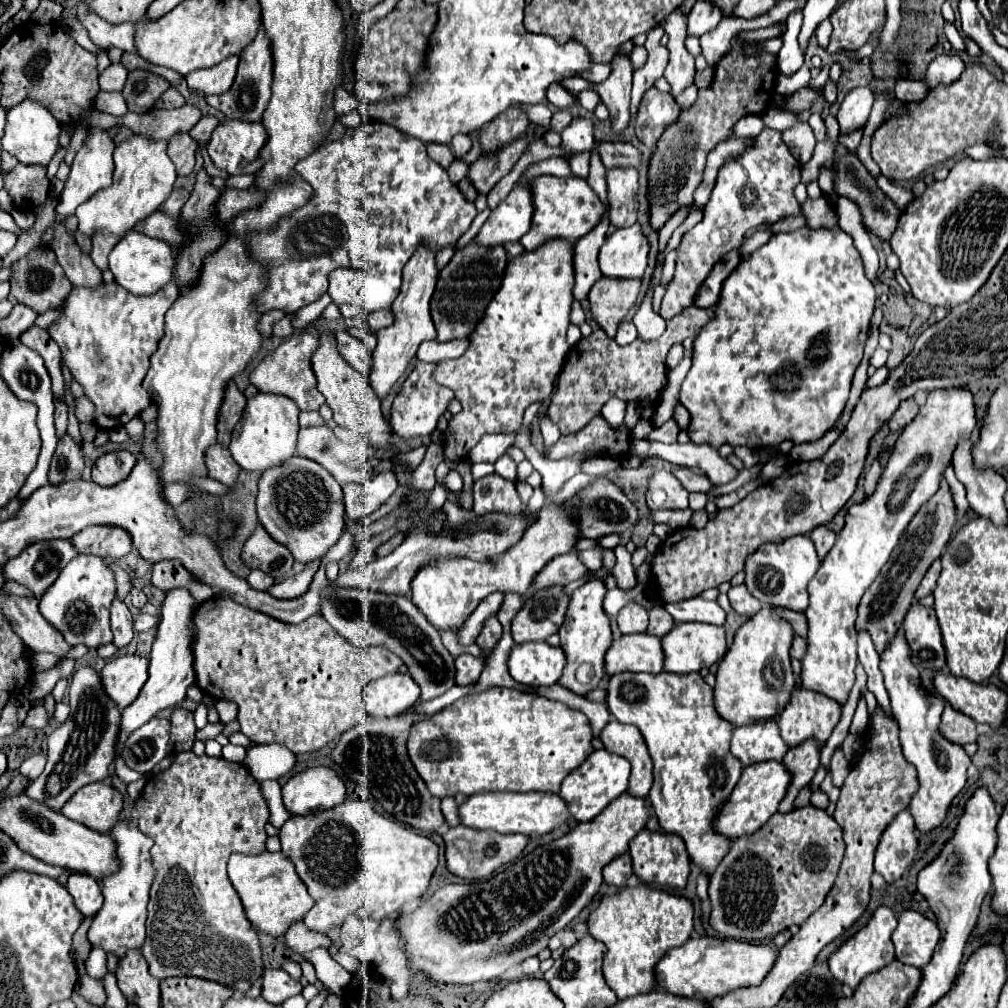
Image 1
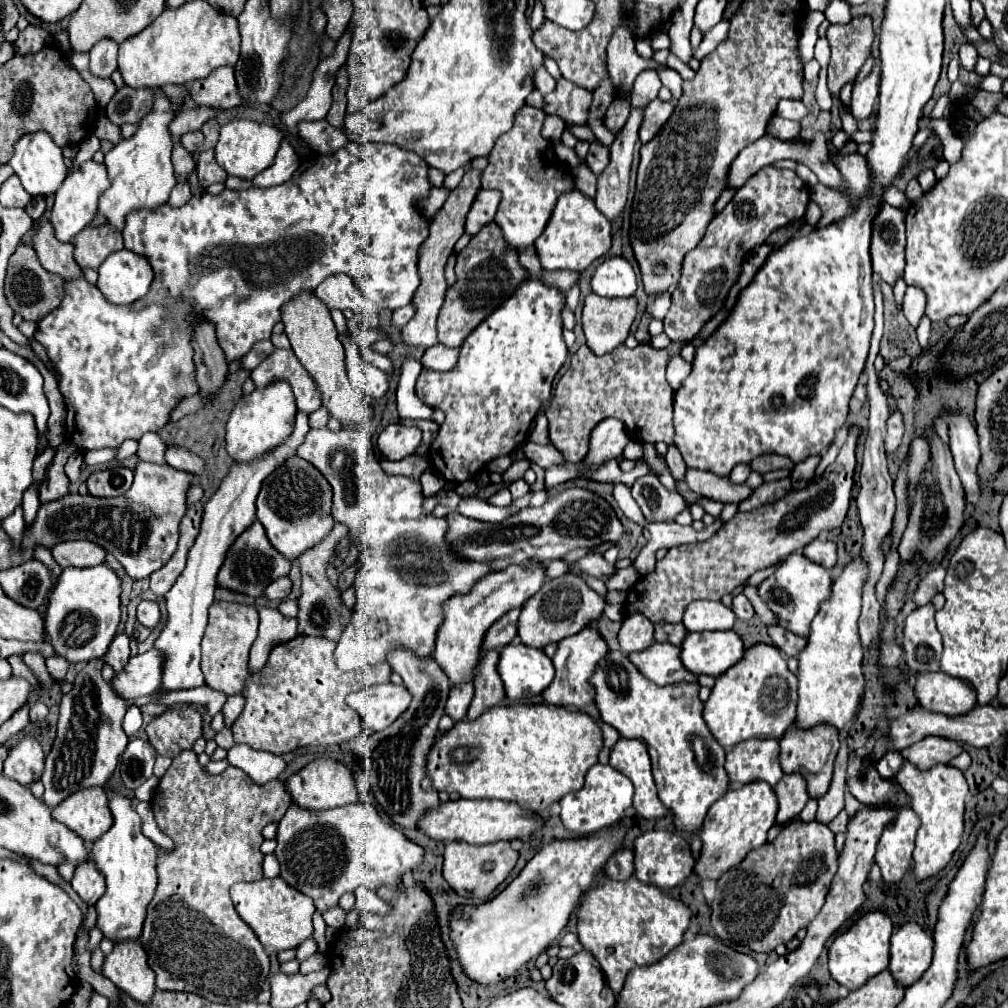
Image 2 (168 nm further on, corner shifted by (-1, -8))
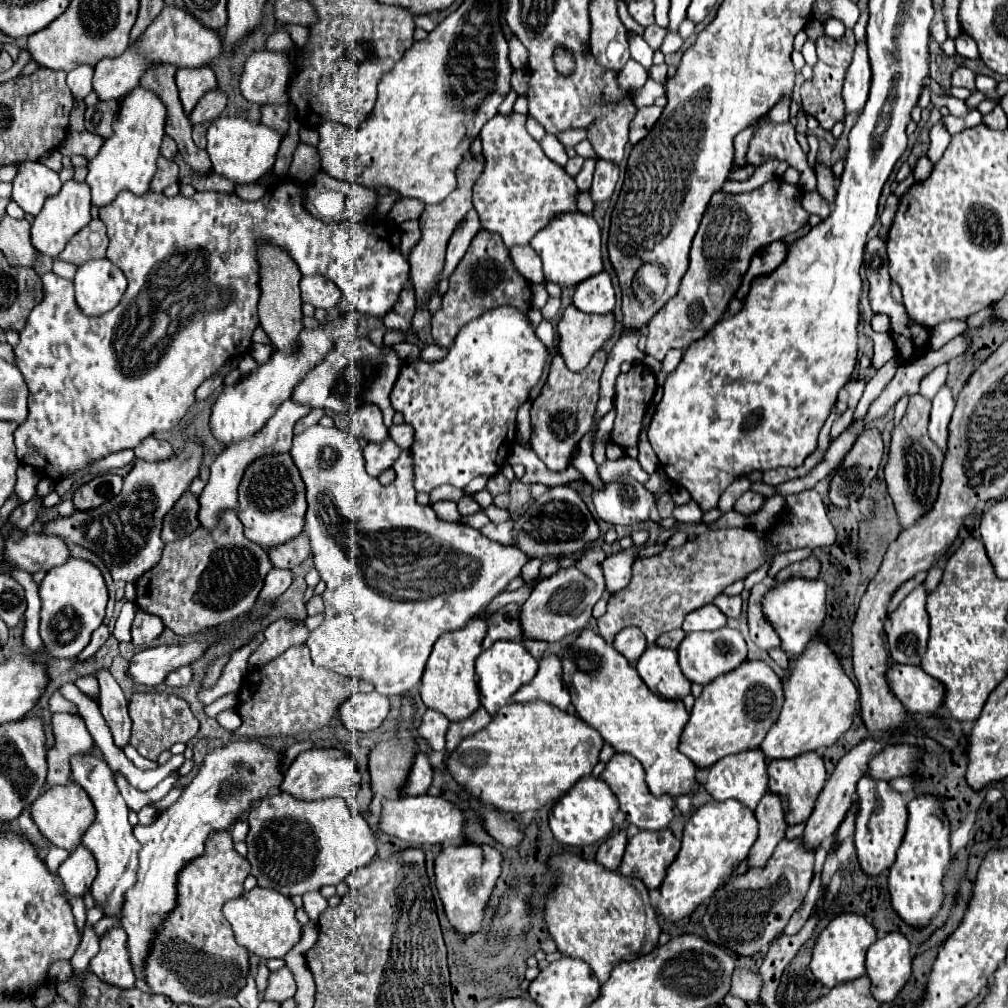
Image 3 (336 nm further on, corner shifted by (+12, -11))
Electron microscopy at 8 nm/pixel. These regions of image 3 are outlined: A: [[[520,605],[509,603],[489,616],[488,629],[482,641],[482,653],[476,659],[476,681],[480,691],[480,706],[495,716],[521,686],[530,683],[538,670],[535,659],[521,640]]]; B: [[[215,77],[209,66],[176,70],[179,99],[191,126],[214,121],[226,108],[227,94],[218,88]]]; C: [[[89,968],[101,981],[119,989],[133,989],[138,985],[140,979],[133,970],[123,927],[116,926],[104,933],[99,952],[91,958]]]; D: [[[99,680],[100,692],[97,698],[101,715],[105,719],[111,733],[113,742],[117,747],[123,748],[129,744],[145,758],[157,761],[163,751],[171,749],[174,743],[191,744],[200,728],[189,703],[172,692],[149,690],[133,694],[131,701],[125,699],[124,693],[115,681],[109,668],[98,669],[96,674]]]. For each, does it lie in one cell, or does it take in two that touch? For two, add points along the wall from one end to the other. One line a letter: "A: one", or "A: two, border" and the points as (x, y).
A: two, border (520, 639), (499, 639), (482, 650)
B: two, border (217, 88), (209, 90), (188, 114)
C: one
D: two, border (128, 703), (127, 709), (131, 721), (129, 743)

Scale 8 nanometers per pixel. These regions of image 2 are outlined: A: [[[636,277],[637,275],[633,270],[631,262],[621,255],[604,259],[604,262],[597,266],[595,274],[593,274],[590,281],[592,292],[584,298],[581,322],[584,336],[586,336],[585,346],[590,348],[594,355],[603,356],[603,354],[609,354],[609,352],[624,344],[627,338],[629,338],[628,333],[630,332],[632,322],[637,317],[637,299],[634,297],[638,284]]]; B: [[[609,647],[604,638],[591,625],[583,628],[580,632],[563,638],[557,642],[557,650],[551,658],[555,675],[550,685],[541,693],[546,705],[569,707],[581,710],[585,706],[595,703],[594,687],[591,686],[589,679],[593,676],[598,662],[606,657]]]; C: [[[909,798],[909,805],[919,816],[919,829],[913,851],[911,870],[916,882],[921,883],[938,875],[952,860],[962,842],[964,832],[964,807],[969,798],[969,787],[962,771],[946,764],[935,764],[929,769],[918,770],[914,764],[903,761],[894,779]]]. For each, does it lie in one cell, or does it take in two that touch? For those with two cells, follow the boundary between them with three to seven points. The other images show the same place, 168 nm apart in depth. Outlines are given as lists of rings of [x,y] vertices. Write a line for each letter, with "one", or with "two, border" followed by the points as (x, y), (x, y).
A: two, border (591, 293), (609, 298), (633, 296)
B: one
C: one

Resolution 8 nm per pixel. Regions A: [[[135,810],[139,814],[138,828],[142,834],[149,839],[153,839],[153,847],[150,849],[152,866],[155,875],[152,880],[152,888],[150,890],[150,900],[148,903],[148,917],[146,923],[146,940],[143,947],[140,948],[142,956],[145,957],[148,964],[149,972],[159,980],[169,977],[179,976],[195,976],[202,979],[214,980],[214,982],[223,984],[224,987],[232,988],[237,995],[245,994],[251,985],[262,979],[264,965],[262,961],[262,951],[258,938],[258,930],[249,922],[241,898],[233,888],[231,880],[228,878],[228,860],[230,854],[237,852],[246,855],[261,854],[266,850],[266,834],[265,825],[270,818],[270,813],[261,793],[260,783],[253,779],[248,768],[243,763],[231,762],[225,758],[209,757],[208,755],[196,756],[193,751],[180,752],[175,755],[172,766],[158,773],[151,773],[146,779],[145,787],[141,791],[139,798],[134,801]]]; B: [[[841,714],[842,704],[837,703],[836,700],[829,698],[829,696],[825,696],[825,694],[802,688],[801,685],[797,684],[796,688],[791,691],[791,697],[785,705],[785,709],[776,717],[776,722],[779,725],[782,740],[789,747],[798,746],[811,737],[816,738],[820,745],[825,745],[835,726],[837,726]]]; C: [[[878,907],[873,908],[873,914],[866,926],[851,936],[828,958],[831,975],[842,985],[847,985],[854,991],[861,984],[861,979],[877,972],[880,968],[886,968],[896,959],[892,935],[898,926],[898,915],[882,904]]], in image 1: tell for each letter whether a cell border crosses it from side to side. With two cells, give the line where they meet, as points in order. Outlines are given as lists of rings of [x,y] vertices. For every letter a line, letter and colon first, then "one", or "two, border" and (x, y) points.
A: one
B: one
C: one

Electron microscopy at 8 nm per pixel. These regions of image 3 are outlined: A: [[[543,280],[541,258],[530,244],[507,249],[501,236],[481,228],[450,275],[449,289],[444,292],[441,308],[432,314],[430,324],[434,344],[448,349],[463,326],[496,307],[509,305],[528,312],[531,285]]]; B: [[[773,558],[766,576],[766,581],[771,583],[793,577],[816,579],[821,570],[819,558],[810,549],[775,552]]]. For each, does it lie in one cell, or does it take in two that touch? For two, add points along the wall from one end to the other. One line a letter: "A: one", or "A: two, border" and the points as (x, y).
A: two, border (510, 249), (509, 258), (513, 266), (532, 283)
B: two, border (811, 553), (805, 558), (785, 566), (775, 576), (775, 580)

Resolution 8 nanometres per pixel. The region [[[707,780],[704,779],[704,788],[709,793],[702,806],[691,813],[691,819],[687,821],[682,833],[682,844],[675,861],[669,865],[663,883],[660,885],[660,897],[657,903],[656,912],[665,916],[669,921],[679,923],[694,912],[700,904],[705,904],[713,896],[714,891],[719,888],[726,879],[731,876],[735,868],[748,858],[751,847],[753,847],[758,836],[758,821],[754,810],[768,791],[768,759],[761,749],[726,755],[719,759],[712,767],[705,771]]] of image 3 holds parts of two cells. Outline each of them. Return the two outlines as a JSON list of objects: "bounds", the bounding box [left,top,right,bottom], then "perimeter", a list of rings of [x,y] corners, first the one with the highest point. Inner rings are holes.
[{"bounds":[703,748,768,810],"perimeter":[[[760,748],[726,755],[724,759],[719,759],[712,767],[709,767],[705,774],[707,774],[707,780],[703,781],[704,788],[709,793],[709,798],[715,801],[737,799],[742,805],[755,810],[759,800],[768,791],[768,759]]]},{"bounds":[656,799,758,923],"perimeter":[[[707,799],[702,806],[690,814],[691,819],[687,821],[682,833],[682,844],[675,861],[669,865],[663,883],[660,885],[660,897],[656,912],[665,916],[669,921],[679,923],[694,912],[700,904],[705,904],[713,896],[714,891],[719,888],[726,879],[731,876],[735,868],[748,858],[751,847],[753,847],[758,836],[758,821],[754,810],[742,805],[737,799],[729,799],[723,802]]]}]

